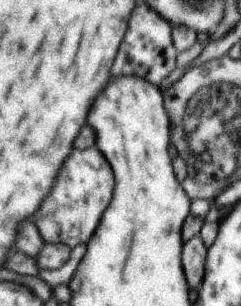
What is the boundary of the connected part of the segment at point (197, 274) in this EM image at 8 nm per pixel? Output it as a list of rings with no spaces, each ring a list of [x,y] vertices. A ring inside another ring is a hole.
[[[194,235],[184,243],[182,251],[182,267],[184,275],[190,279],[190,287],[199,289],[202,286],[205,275],[205,261],[207,258],[207,249],[201,235]]]

